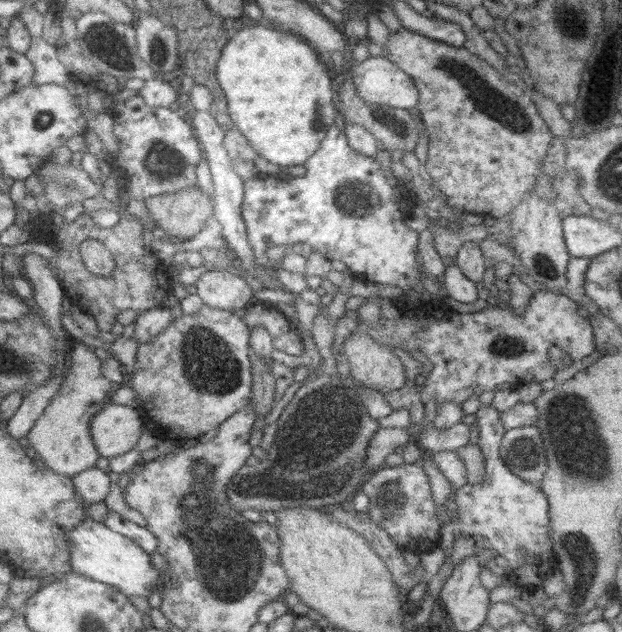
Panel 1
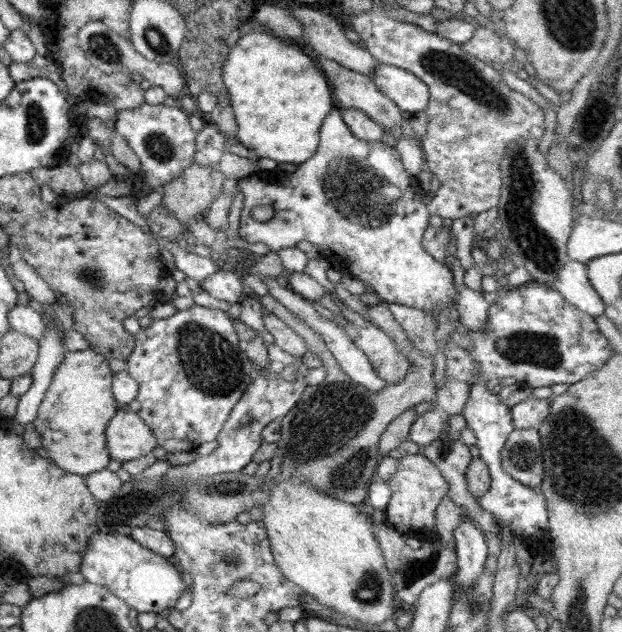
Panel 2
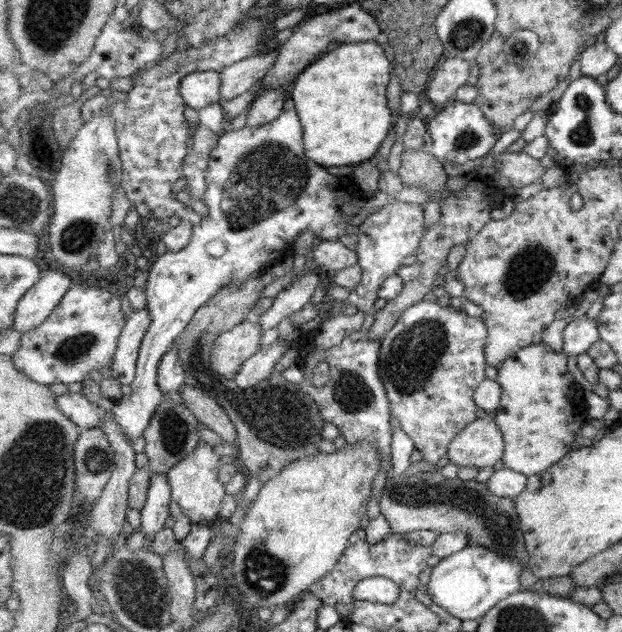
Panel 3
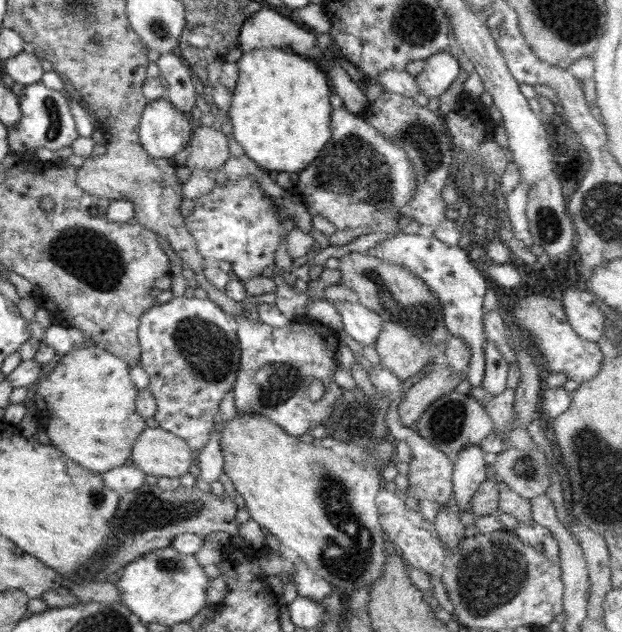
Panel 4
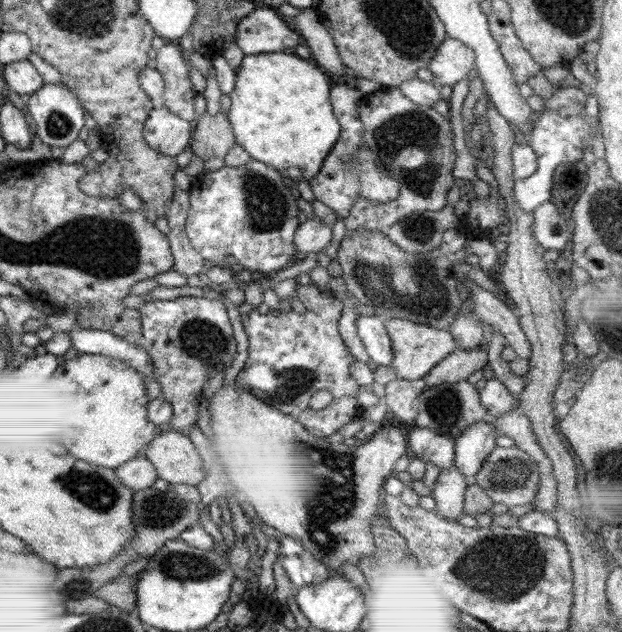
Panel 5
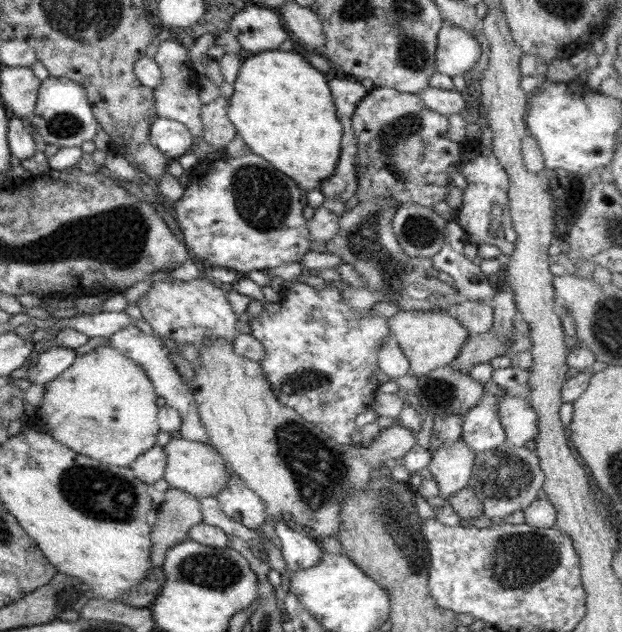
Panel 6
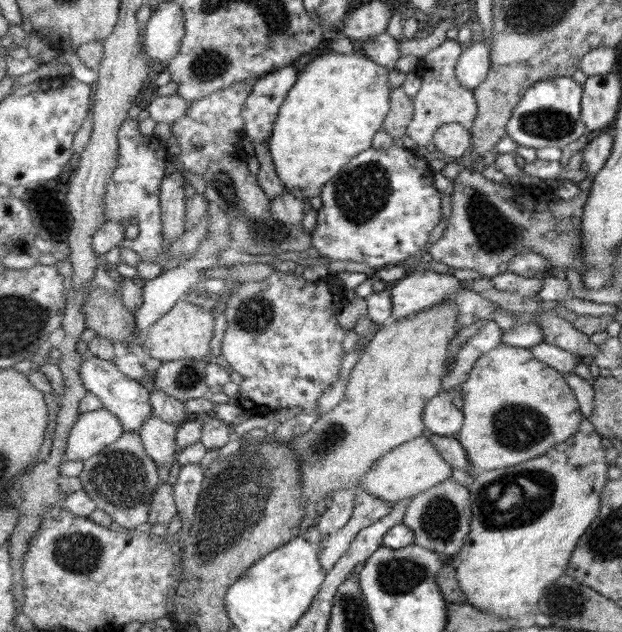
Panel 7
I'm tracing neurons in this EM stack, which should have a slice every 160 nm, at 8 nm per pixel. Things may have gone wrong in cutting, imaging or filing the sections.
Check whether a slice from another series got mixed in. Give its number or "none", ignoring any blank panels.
none

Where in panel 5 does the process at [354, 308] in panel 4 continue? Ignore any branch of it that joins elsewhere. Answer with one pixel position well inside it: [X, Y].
[371, 330]

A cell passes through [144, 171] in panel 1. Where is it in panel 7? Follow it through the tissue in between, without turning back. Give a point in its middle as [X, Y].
[454, 140]

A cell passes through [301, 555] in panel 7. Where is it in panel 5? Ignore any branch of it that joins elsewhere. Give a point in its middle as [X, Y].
[335, 606]

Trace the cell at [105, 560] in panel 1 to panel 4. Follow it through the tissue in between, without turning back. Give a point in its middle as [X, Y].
[162, 587]

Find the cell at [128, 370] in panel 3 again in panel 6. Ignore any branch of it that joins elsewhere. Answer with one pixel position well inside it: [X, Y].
[518, 421]

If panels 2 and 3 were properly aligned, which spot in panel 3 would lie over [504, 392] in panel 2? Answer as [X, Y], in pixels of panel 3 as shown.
[117, 392]

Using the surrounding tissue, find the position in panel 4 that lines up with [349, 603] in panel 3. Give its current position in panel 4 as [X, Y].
[272, 603]

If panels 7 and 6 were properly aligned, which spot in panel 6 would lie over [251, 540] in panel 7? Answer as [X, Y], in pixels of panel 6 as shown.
[370, 540]

